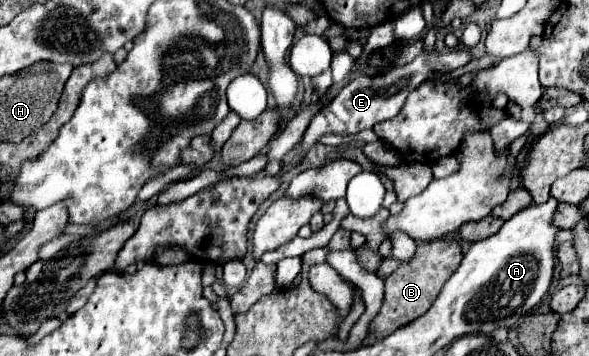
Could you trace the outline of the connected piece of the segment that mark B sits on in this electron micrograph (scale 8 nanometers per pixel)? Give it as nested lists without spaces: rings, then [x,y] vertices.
[[[453,237],[421,243],[417,247],[413,259],[405,261],[395,273],[391,273],[387,277],[385,303],[383,303],[379,315],[371,321],[369,329],[373,329],[377,335],[387,335],[387,333],[393,333],[395,329],[399,329],[401,325],[405,325],[405,323],[421,317],[433,305],[433,301],[441,293],[441,289],[447,283],[447,279],[459,267],[461,259],[463,259],[461,245]]]

